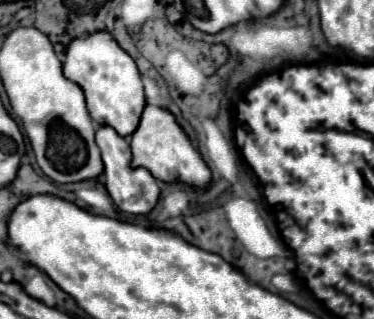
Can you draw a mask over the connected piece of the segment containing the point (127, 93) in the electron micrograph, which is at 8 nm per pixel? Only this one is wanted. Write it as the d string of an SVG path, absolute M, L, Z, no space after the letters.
M95 32L87 38L77 38L65 52L63 74L71 82L79 84L85 92L87 110L91 118L101 126L111 126L119 136L131 136L145 108L145 94L135 60L119 48L119 44L107 32Z

